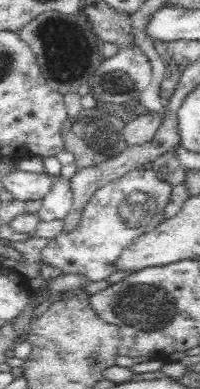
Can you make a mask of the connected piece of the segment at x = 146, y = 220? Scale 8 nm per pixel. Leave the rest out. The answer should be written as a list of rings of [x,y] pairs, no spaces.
[[[142,165],[135,170],[131,169],[121,180],[111,182],[97,190],[89,203],[85,204],[79,224],[69,233],[61,232],[61,235],[48,239],[46,247],[42,250],[42,262],[46,262],[64,274],[82,274],[90,281],[99,282],[105,280],[117,272],[116,262],[124,248],[127,248],[138,236],[151,232],[165,220],[163,212],[169,201],[172,187],[155,177],[153,169],[144,169]]]

